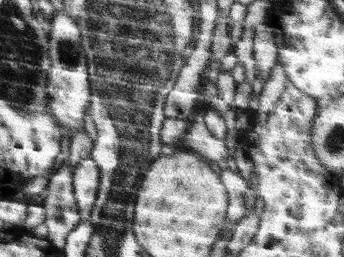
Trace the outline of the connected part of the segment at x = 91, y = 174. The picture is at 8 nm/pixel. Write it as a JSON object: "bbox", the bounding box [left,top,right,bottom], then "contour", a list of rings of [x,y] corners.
{"bbox":[73,158,100,220],"contour":[[[84,158],[73,169],[75,200],[82,220],[91,216],[99,190],[100,170],[92,158]]]}

